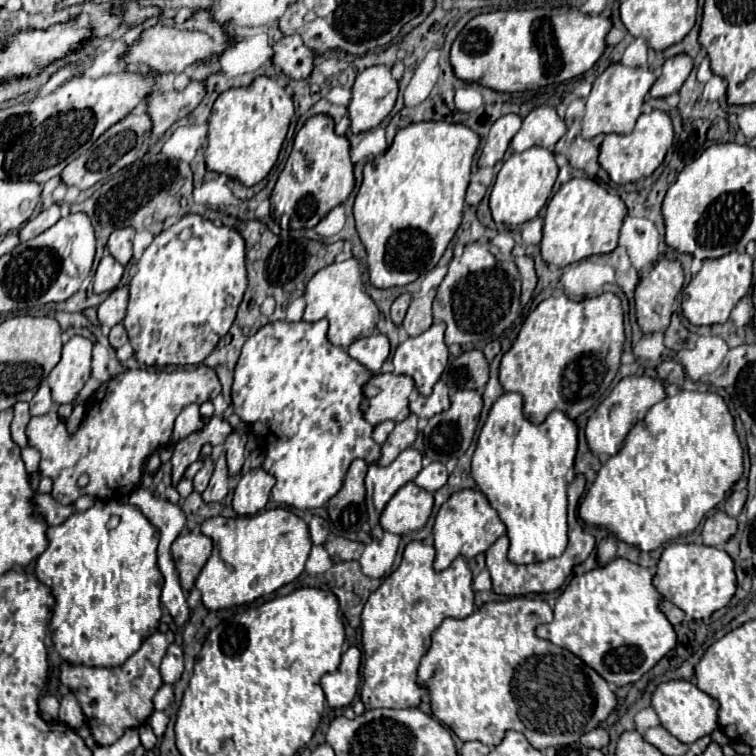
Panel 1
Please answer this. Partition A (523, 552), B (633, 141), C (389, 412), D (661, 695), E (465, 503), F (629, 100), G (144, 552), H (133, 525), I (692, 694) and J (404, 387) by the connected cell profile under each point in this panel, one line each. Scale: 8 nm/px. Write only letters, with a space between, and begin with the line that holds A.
A
B
C J
D I
E
F
G H

